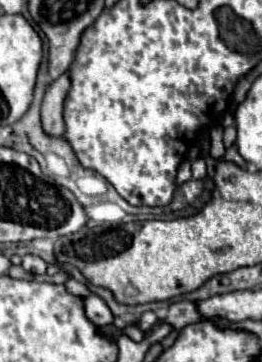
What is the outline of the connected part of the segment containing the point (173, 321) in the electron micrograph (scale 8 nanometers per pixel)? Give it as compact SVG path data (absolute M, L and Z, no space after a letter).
M184 300L184 302L174 302L174 304L170 304L168 314L162 318L162 324L170 324L172 328L180 330L180 328L184 328L186 324L192 324L192 322L198 322L198 320L202 320L202 316L198 314L196 304Z

